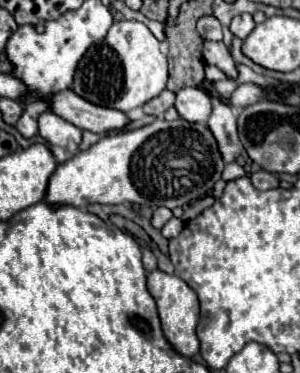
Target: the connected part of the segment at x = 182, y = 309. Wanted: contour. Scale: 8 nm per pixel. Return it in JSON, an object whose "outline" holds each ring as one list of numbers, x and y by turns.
{"outline":[[156,269,156,271,148,273,148,291,156,299,162,329,164,329,164,335,170,341,170,345,180,355,194,357,200,351,200,341,198,341,198,335,196,335,196,327,198,327,198,321,200,321,200,303,198,303,194,289,186,281,182,281,180,277,168,275,168,273]]}

